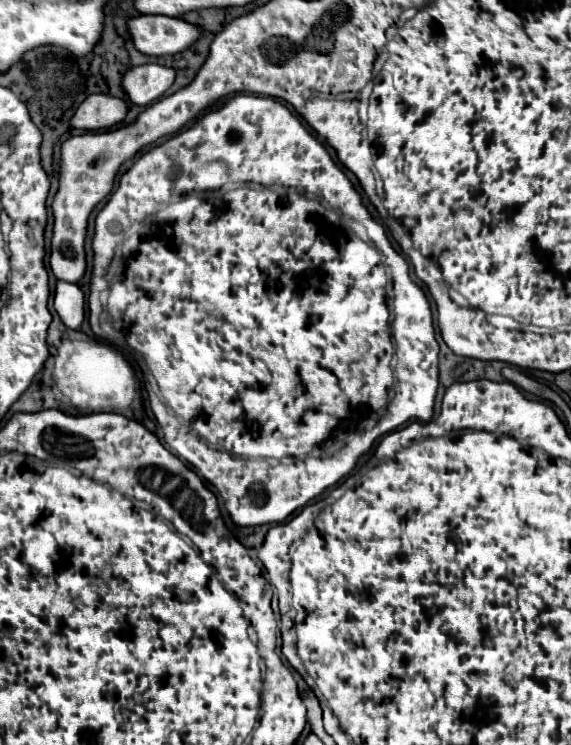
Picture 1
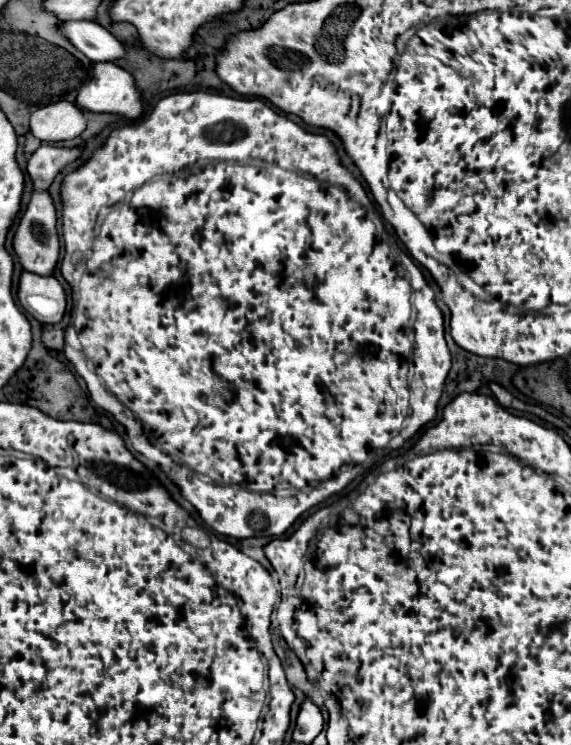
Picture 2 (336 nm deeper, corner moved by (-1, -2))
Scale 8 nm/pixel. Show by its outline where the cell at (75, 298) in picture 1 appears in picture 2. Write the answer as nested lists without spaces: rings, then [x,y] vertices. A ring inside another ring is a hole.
[[[23,272],[19,280],[21,306],[41,324],[57,324],[67,310],[65,288],[53,276]]]

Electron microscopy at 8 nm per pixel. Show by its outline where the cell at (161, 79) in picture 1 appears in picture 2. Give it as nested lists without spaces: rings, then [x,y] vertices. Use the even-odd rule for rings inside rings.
[[[99,62],[93,66],[93,78],[79,88],[77,94],[77,106],[91,112],[107,112],[107,114],[119,114],[129,120],[135,120],[143,114],[143,94],[135,84],[135,78],[131,72],[123,70],[117,64],[111,62]]]

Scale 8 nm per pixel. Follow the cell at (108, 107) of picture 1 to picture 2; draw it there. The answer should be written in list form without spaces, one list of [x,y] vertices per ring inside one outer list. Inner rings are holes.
[[[67,100],[43,106],[31,114],[31,134],[45,142],[73,140],[85,128],[85,112]]]

